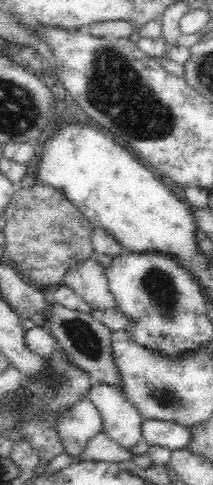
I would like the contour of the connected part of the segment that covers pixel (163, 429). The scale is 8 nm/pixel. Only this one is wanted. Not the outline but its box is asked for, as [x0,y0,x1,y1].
[140,418,190,455]

